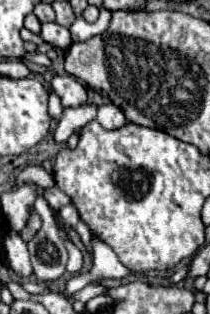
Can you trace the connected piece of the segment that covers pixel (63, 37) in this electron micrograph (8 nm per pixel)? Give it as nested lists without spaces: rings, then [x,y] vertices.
[[[41,23],[41,37],[45,43],[57,47],[57,49],[67,49],[73,41],[71,41],[71,35],[69,35],[69,29],[67,27],[61,27],[57,23]]]

